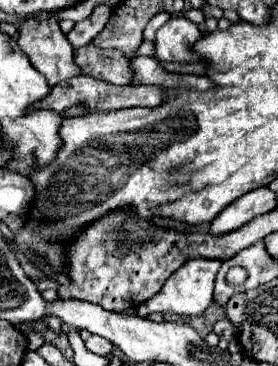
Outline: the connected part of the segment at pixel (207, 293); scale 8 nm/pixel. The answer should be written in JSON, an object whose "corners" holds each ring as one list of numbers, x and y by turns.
{"corners":[[195,258,185,262,161,288,157,296,147,300,145,304,137,306,137,316,147,318,153,312,173,312,173,314,183,314,183,316,199,316,207,310,207,306,213,302,213,282,219,272,221,262,217,260,205,260,205,258]]}

